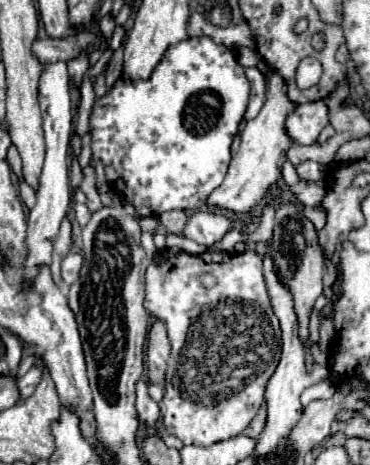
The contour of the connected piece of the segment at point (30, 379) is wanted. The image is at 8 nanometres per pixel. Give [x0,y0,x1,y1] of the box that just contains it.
[17,366,45,398]

